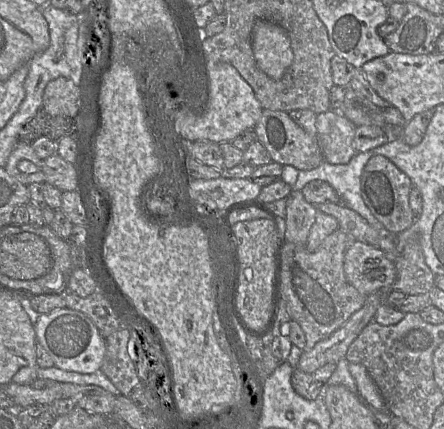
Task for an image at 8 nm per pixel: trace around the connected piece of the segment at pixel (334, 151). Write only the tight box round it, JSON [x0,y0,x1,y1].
[317,111,357,164]

